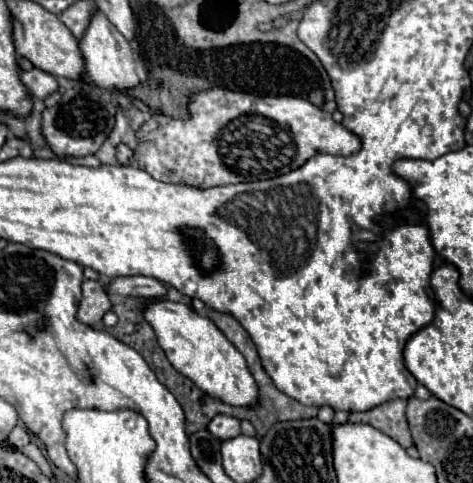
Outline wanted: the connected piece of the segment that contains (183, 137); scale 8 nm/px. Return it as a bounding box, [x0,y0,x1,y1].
[136,88,360,188]

